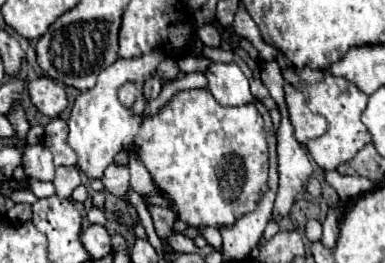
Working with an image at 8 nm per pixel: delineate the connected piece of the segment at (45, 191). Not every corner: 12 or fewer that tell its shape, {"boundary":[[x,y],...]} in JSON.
{"boundary":[[30,180],[30,190],[38,198],[54,194],[52,182]]}

